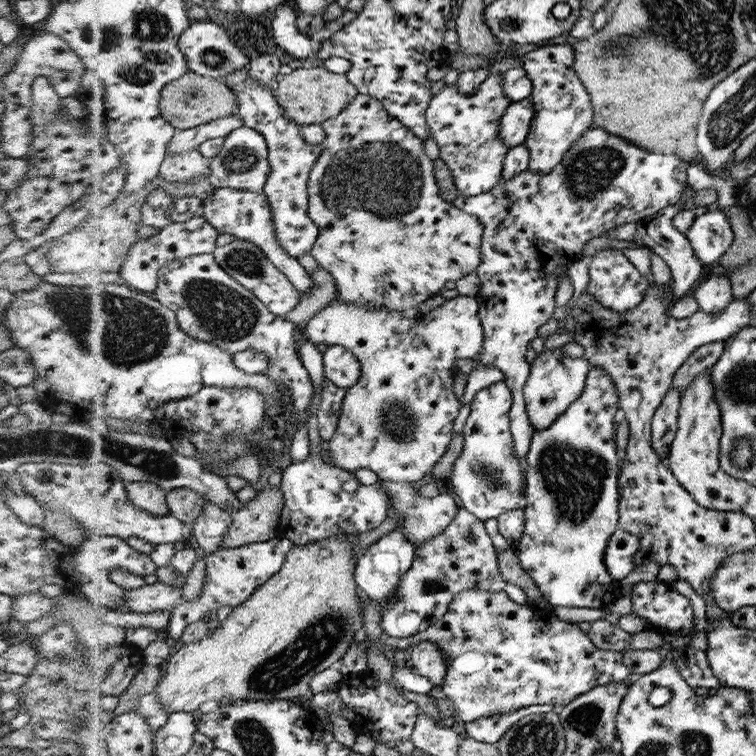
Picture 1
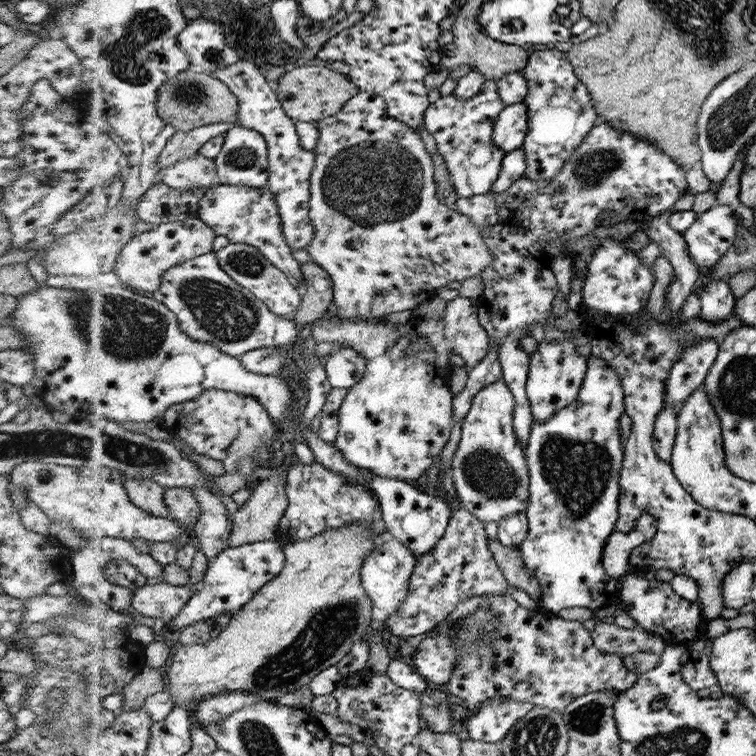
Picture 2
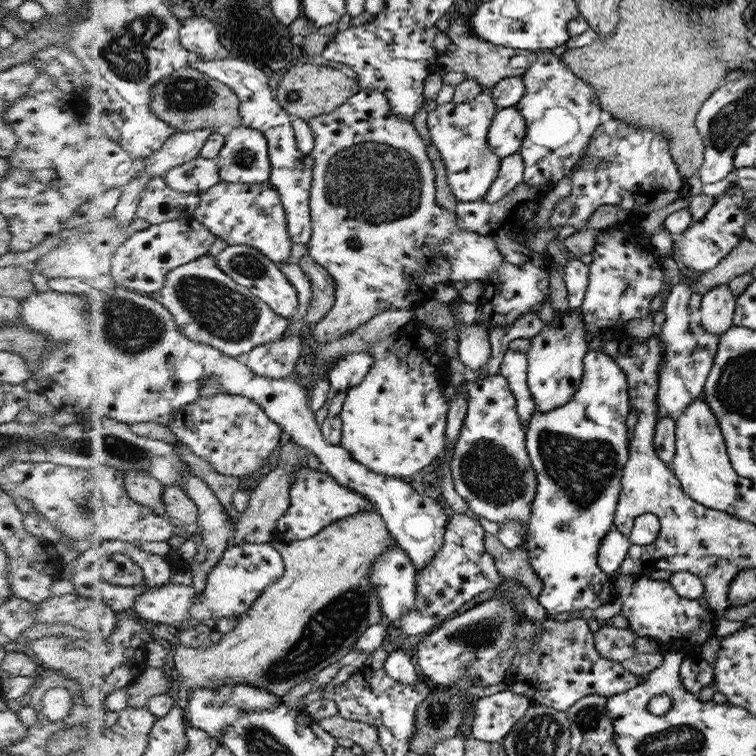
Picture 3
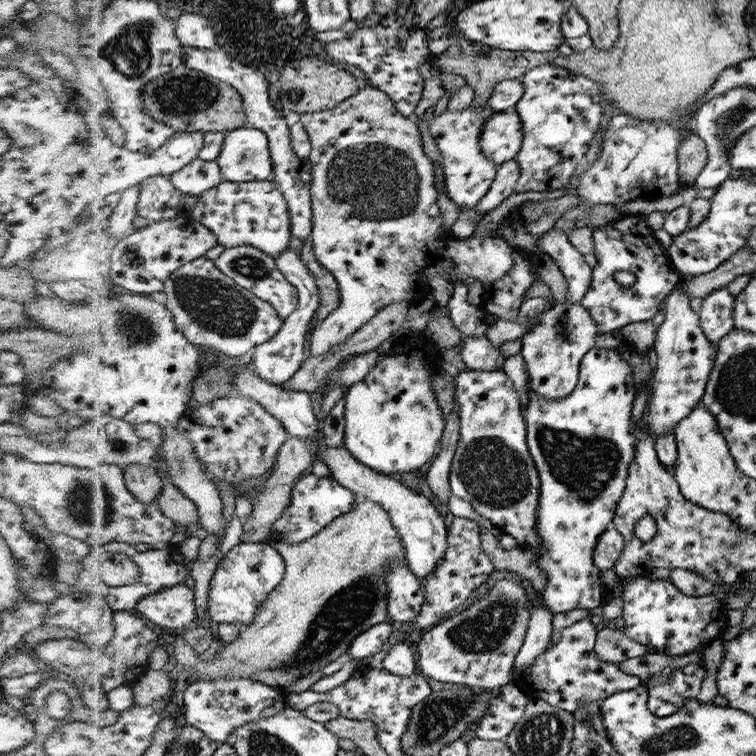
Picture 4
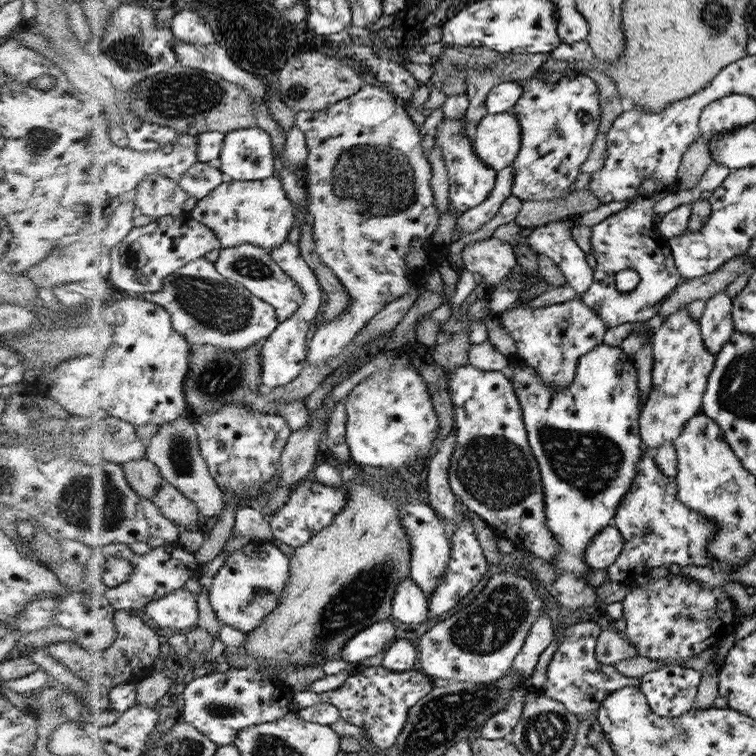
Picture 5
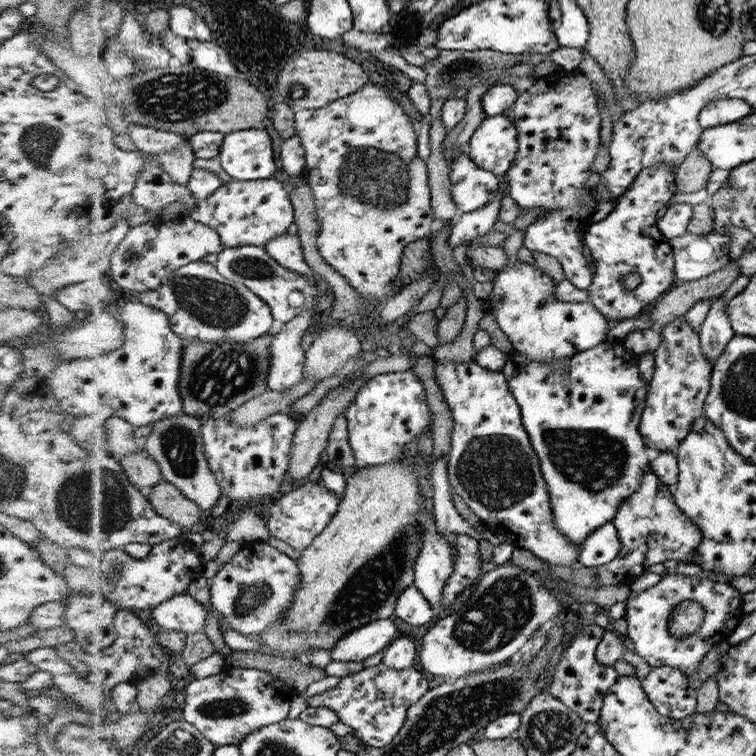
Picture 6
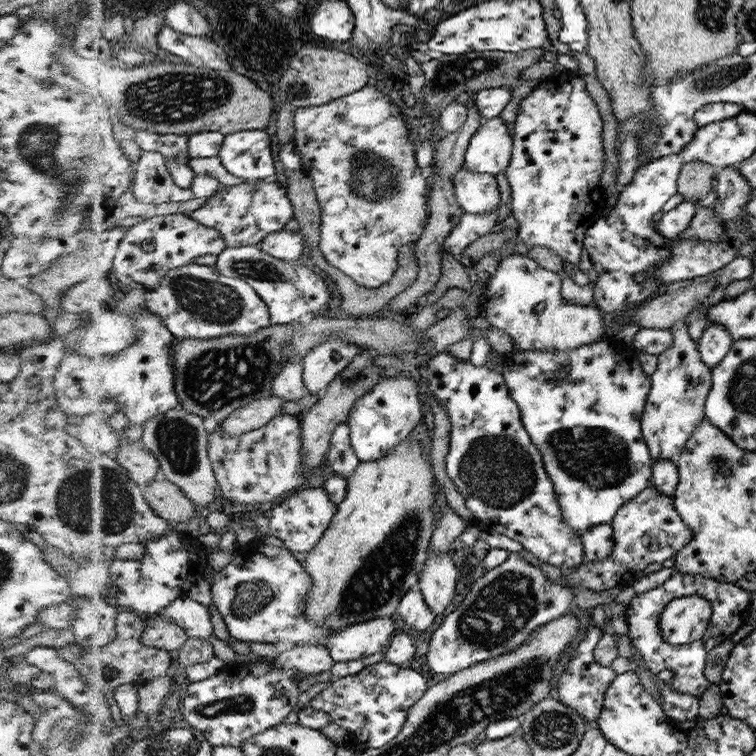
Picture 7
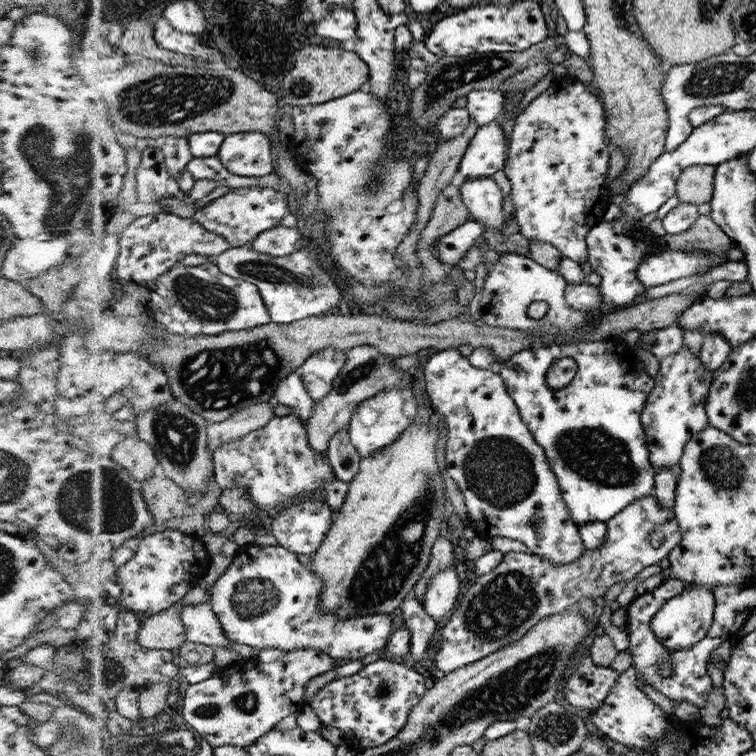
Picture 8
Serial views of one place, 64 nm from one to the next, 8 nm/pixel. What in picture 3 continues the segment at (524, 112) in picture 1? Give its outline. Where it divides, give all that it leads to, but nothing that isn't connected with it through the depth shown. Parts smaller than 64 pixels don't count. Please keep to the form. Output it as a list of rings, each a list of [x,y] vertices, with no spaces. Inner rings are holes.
[[[508,107],[499,109],[491,124],[487,141],[500,160],[522,150],[523,141],[527,137],[527,121],[519,109]]]

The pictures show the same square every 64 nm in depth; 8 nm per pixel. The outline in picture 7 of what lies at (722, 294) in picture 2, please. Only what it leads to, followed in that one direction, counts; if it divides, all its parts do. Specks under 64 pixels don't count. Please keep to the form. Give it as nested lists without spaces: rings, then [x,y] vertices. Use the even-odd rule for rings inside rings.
[[[710,321],[697,344],[702,360],[714,370],[729,352],[732,342],[733,338],[728,327],[722,325],[720,321]]]

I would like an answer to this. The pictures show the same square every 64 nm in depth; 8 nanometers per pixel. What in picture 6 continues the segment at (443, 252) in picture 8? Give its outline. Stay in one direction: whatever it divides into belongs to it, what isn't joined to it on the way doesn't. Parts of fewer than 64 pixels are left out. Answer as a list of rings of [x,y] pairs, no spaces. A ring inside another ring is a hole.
[[[500,180],[499,190],[496,198],[488,203],[488,206],[480,207],[480,210],[460,213],[457,220],[454,221],[453,228],[448,238],[448,245],[454,248],[467,240],[470,242],[477,236],[483,236],[492,230],[492,226],[498,220],[502,198],[509,194],[508,180]]]

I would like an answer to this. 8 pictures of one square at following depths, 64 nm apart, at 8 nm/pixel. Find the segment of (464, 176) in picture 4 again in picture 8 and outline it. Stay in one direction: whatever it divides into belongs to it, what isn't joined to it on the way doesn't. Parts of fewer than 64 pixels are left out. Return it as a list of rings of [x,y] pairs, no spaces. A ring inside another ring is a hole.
[[[492,176],[464,179],[457,183],[474,219],[484,223],[486,228],[504,228],[508,220],[502,214],[504,197]]]

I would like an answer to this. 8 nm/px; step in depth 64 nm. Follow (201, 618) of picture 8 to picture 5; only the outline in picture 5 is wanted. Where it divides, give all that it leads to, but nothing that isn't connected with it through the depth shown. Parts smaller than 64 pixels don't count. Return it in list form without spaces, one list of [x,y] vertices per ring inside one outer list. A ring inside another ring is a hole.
[[[180,589],[148,603],[145,611],[165,633],[190,632],[201,626],[199,597],[188,589]]]

